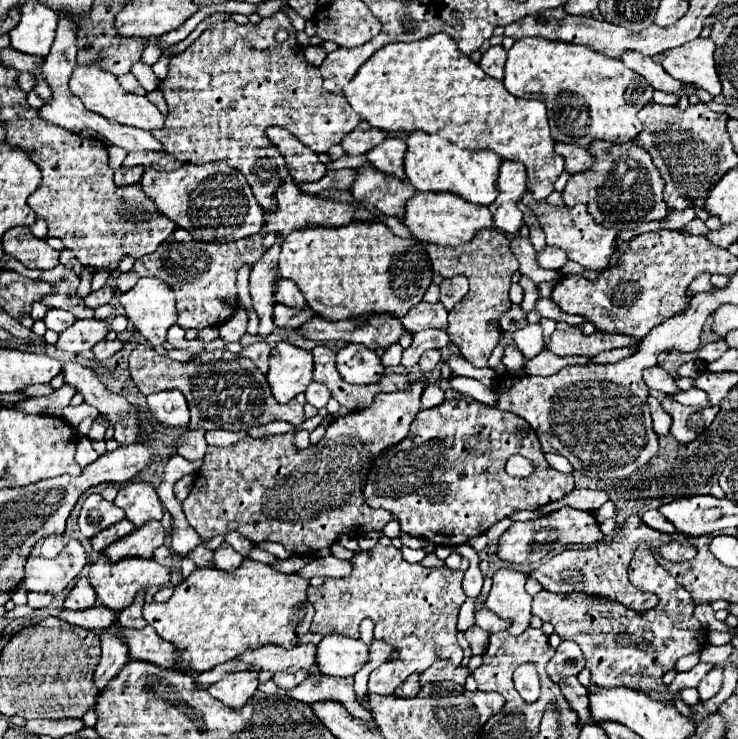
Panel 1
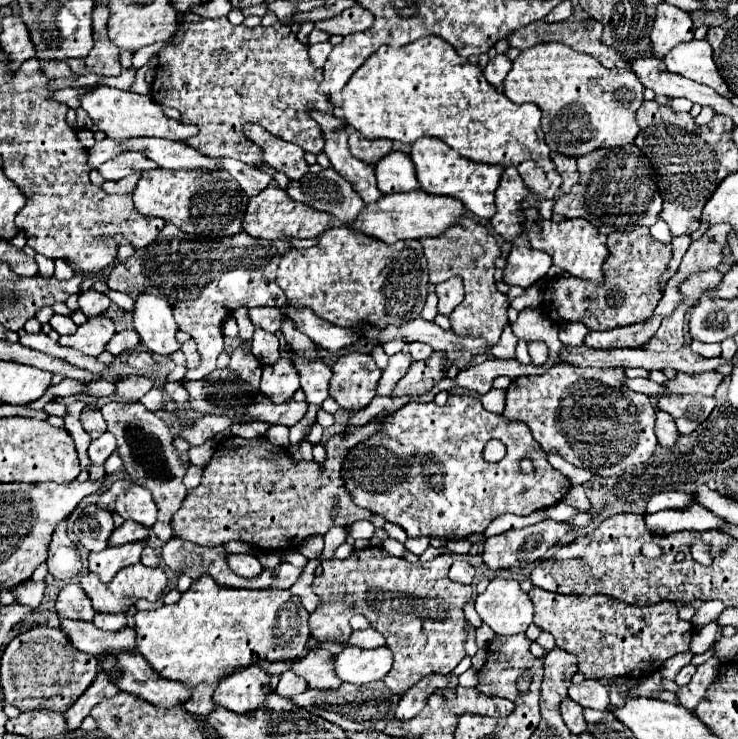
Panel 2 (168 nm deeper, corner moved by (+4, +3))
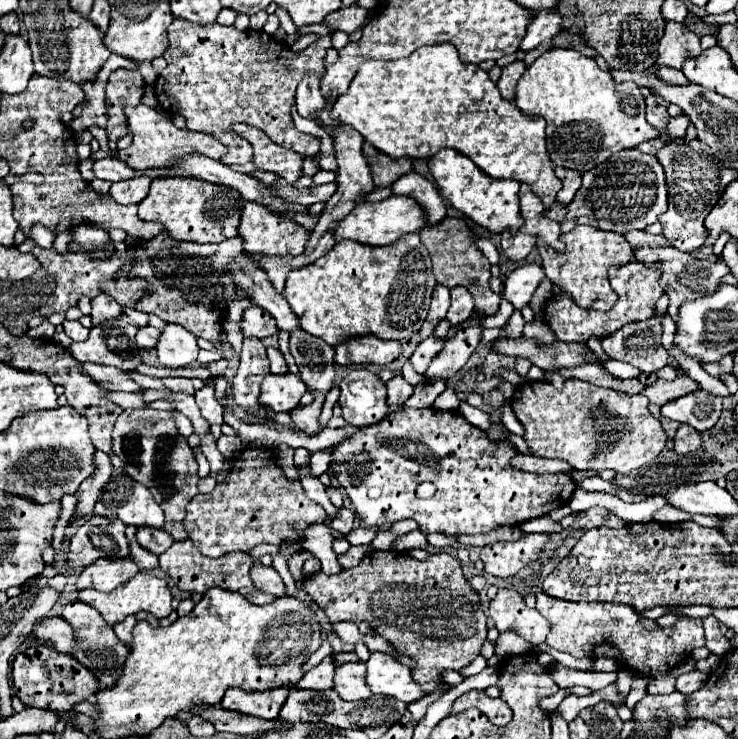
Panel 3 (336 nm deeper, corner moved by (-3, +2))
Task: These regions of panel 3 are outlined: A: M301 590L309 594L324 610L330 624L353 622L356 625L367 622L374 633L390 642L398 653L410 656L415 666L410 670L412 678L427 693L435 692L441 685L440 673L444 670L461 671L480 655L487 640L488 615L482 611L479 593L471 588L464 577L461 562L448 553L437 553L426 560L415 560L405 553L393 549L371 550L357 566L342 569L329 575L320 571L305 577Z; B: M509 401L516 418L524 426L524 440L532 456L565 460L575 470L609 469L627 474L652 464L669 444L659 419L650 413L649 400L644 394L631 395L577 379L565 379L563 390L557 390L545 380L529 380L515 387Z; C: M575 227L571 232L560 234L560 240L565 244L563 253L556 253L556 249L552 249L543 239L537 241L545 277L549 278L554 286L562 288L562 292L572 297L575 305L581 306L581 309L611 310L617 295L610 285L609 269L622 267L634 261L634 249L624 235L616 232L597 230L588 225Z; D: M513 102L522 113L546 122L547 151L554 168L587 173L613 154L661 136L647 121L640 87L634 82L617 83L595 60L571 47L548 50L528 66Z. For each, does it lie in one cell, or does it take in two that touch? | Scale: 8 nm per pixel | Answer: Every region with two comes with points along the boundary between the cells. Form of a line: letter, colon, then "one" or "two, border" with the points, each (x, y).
A: one
B: one
C: one
D: one

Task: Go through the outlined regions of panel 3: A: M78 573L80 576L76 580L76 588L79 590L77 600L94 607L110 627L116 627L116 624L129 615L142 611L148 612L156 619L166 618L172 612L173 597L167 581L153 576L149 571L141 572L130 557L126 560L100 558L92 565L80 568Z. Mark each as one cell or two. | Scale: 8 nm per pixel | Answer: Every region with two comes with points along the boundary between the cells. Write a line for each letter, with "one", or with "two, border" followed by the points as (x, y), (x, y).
A: two, border (140, 571), (110, 591), (104, 592), (95, 588), (84, 588), (79, 591)

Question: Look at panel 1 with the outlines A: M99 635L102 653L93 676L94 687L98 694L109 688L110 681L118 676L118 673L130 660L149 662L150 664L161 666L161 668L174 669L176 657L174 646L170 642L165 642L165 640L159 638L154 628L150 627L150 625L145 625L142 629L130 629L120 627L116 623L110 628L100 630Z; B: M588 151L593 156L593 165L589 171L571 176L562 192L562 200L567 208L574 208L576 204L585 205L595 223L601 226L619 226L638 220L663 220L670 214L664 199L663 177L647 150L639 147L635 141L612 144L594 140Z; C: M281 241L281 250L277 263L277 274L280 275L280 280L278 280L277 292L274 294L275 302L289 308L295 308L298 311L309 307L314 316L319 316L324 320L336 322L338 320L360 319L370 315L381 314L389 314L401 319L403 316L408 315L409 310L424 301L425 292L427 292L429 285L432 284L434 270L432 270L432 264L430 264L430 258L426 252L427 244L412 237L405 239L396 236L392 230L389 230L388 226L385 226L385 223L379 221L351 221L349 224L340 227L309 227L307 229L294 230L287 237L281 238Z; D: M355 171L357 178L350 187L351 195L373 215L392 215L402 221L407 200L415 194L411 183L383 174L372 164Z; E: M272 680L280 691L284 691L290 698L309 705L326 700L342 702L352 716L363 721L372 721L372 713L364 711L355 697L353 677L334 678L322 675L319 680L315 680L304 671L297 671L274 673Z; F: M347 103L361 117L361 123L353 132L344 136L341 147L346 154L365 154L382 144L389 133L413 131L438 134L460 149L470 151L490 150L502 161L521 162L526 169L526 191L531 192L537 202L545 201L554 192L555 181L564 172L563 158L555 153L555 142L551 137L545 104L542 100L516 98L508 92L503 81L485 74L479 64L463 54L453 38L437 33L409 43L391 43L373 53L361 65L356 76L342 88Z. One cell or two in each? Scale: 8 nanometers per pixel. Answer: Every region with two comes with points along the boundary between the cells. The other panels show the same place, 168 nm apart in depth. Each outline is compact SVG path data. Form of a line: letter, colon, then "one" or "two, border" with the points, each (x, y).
A: two, border (119, 626), (115, 634), (126, 645), (130, 659)
B: one
C: two, border (280, 279), (290, 279), (308, 306)
D: one
E: two, border (308, 675), (298, 685), (285, 692)
F: two, border (361, 121), (363, 120), (370, 126), (377, 127), (388, 133)

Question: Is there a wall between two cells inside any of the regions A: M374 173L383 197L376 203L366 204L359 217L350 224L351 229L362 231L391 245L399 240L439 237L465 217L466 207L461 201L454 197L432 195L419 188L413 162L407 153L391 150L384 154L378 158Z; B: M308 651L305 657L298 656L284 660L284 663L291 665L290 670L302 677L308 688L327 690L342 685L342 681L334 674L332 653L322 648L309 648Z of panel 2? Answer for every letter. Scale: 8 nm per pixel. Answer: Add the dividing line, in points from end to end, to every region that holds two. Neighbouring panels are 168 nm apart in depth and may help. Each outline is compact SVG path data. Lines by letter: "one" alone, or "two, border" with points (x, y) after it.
A: two, border (419, 189), (415, 188), (413, 190), (394, 191), (383, 194)
B: one

